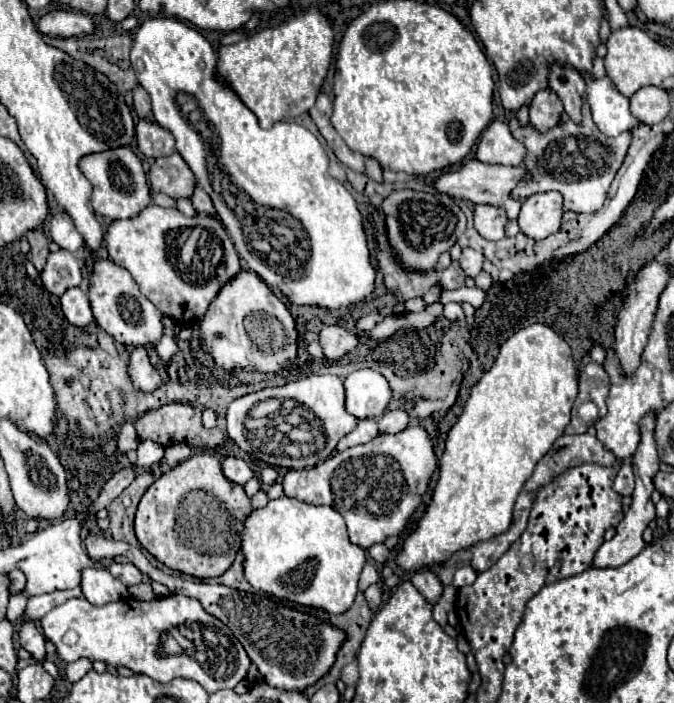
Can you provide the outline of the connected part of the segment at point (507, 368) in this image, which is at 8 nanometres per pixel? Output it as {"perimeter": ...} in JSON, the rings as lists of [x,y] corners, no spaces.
{"perimeter":[[[531,324],[527,328],[521,328],[519,332],[515,332],[499,350],[499,356],[495,358],[495,364],[491,370],[487,370],[481,380],[471,388],[471,396],[457,420],[457,424],[451,428],[449,436],[447,436],[447,442],[445,442],[445,452],[441,456],[441,472],[439,472],[439,482],[435,486],[435,492],[433,492],[433,498],[431,498],[431,504],[427,506],[427,512],[425,516],[421,518],[421,522],[417,524],[415,532],[411,532],[405,542],[401,544],[401,552],[397,556],[397,564],[401,570],[407,570],[407,572],[415,572],[419,568],[425,568],[425,566],[431,566],[431,564],[441,564],[451,552],[459,550],[459,548],[469,548],[471,544],[479,542],[479,540],[489,540],[501,532],[505,532],[505,528],[509,528],[511,524],[511,512],[513,512],[513,506],[515,506],[515,500],[523,488],[523,484],[529,480],[529,476],[533,474],[533,468],[537,466],[537,462],[549,452],[549,448],[553,446],[553,442],[563,434],[565,426],[569,424],[571,420],[571,408],[573,408],[573,402],[577,398],[577,392],[579,392],[579,380],[577,380],[577,368],[575,368],[575,360],[573,360],[573,354],[571,354],[571,348],[569,344],[559,336],[555,334],[549,326],[545,324]]]}

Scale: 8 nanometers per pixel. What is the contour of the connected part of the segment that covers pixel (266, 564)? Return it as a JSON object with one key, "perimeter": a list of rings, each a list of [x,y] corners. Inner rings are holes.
{"perimeter":[[[293,498],[271,500],[265,508],[253,510],[245,520],[245,536],[241,552],[245,556],[245,578],[257,590],[263,590],[275,598],[285,598],[303,606],[323,608],[331,614],[345,612],[357,594],[359,574],[365,564],[365,550],[351,544],[345,528],[345,520],[339,512],[325,506],[301,504]]]}

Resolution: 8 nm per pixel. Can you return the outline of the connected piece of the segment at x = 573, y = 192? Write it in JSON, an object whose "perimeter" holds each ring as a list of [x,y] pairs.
{"perimeter":[[[585,102],[585,116],[581,124],[573,124],[571,120],[563,126],[555,126],[553,130],[541,134],[531,124],[521,128],[517,118],[509,122],[509,128],[515,138],[521,138],[521,142],[527,148],[525,168],[527,172],[533,172],[533,180],[521,188],[521,196],[537,194],[537,192],[549,192],[557,190],[563,194],[563,210],[575,210],[575,212],[597,212],[607,196],[607,190],[621,168],[621,162],[627,154],[631,132],[623,132],[617,138],[603,136],[599,128],[593,124],[593,118],[589,116],[589,106]]]}

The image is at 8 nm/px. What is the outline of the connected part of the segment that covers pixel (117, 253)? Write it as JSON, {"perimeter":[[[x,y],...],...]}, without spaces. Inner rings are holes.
{"perimeter":[[[151,204],[149,208],[145,208],[145,212],[141,212],[133,220],[115,220],[115,222],[111,222],[109,228],[107,228],[107,232],[105,232],[105,246],[107,246],[109,258],[117,266],[129,270],[129,274],[141,286],[141,292],[165,316],[169,316],[177,324],[195,324],[195,322],[199,322],[205,316],[209,304],[219,294],[219,290],[239,270],[239,254],[237,254],[231,238],[227,236],[225,228],[221,226],[221,222],[215,216],[207,216],[207,214],[185,216],[177,208],[161,208],[161,206],[155,206],[155,204]],[[195,226],[203,226],[203,228],[215,232],[215,236],[221,238],[221,242],[223,242],[223,260],[215,268],[215,272],[209,272],[209,276],[201,276],[197,280],[197,284],[185,284],[185,280],[175,272],[175,268],[171,266],[171,262],[167,258],[165,236],[167,236],[169,230],[195,228]]]}

